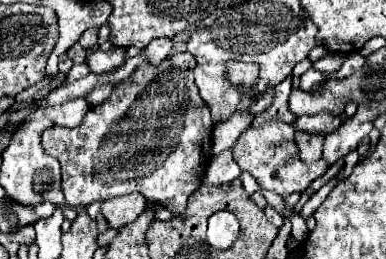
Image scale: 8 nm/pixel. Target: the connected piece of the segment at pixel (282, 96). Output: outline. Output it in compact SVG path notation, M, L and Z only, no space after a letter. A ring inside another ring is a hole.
M288 75L280 85L276 85L274 89L274 99L272 99L272 105L268 105L260 115L256 115L252 127L260 127L264 125L268 119L282 119L290 125L294 125L296 121L296 115L288 109L288 95L290 91L284 91L284 89L292 89L292 75Z

